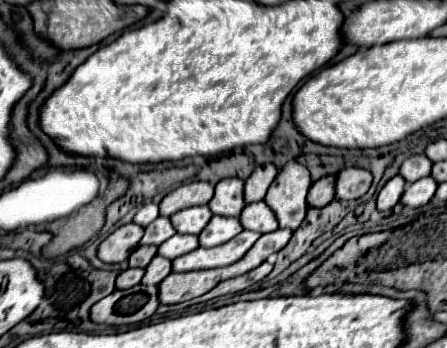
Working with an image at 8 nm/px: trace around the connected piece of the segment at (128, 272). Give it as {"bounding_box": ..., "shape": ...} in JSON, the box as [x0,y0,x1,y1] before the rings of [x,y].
{"bounding_box":[115,269,143,289],"shape":[[[125,269],[117,275],[117,281],[115,281],[115,287],[117,289],[129,289],[133,285],[137,285],[143,277],[143,269]]]}

